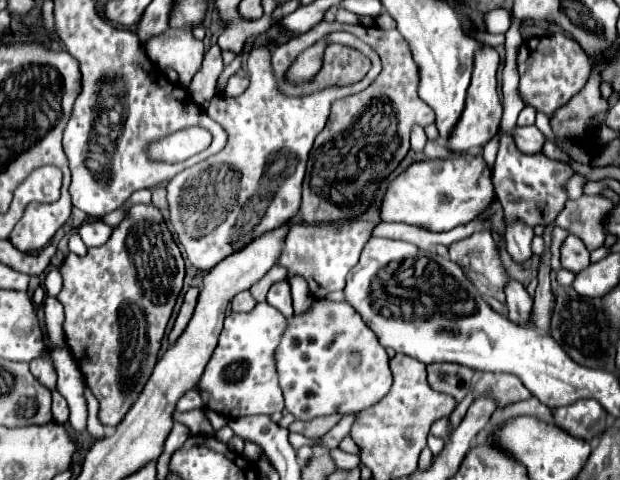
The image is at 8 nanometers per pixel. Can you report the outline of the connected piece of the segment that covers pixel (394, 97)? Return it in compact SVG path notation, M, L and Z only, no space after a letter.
M320 22L307 33L291 38L289 41L273 49L273 69L277 73L278 87L285 95L298 97L315 92L315 85L325 83L325 79L333 79L333 71L329 71L331 54L323 54L320 71L309 82L302 84L285 81L287 71L301 52L315 45L315 41L334 31L347 31L365 39L383 61L383 71L379 77L361 93L337 99L331 105L331 115L325 129L317 135L315 145L309 155L307 175L303 181L303 201L301 201L301 217L307 225L319 223L337 223L351 221L361 217L379 191L379 185L399 167L399 163L409 153L409 131L417 123L421 127L435 121L435 113L423 99L419 99L419 67L413 61L409 43L403 41L399 31L383 31L379 27L365 25L341 24L338 22Z

